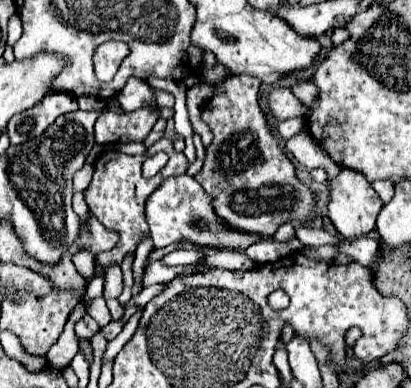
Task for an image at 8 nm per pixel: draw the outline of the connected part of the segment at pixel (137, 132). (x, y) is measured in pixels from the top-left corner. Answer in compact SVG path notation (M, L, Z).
M104 110L96 120L96 144L116 144L116 142L144 142L150 134L158 114L154 110L136 110L128 114L116 114Z

